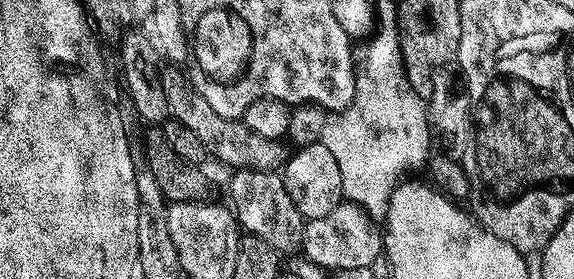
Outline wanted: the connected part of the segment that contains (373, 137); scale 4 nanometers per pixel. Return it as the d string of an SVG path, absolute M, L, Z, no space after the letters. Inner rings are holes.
M380 30L365 43L362 55L357 55L351 106L343 114L323 121L320 139L328 152L332 152L336 168L340 168L341 193L345 201L361 206L370 216L385 211L399 177L398 169L405 162L410 166L422 166L427 161L432 135L427 107L418 99L421 98L419 91L410 87L402 70L398 35Z

